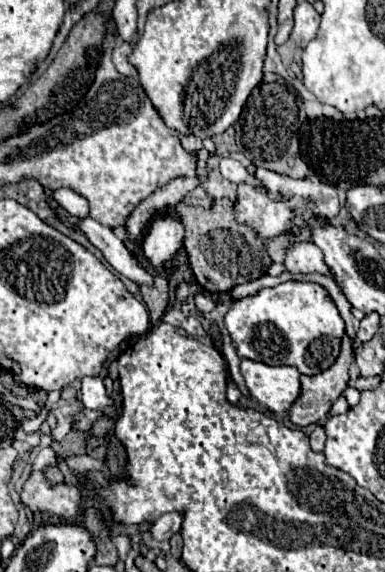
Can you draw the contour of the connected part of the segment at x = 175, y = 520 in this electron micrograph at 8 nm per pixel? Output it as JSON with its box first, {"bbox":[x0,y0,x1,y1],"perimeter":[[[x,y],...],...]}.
{"bbox":[151,512,183,540],"perimeter":[[[169,512],[163,514],[153,526],[151,526],[151,536],[155,540],[169,540],[173,534],[181,530],[183,524],[183,512]]]}

